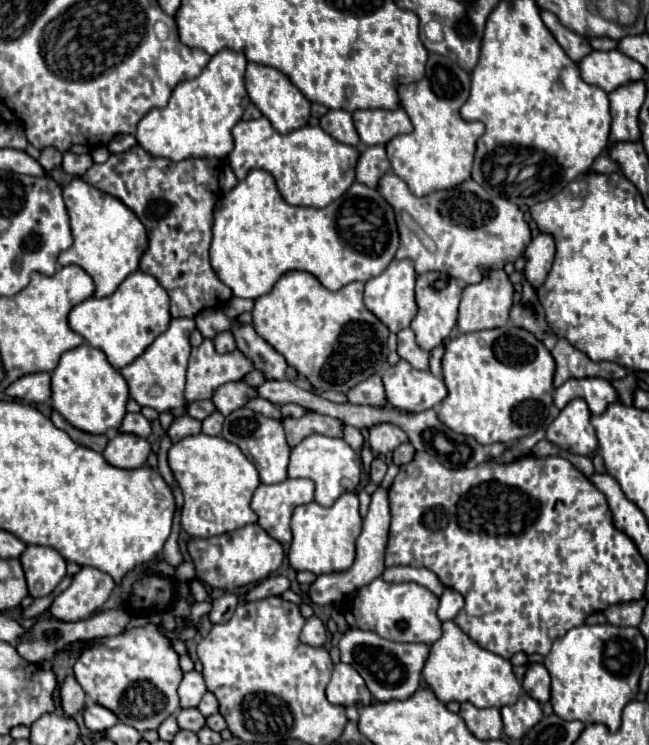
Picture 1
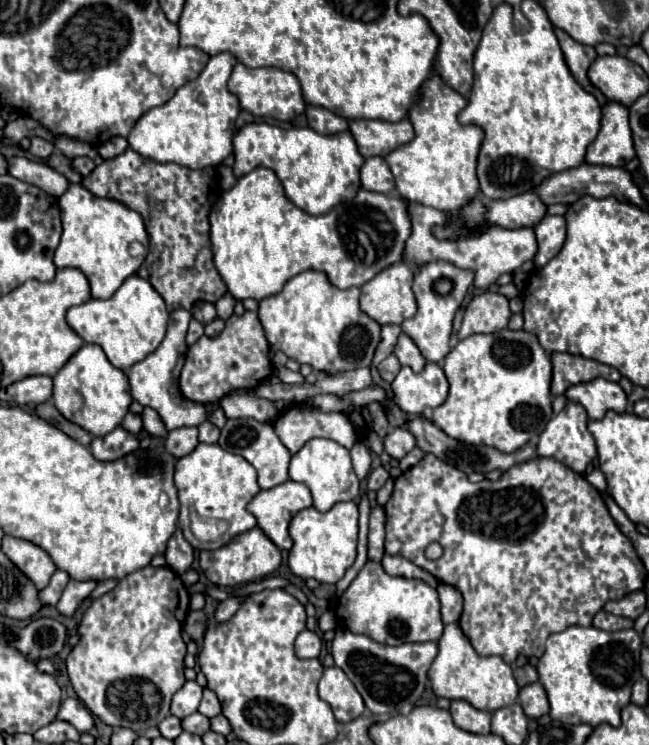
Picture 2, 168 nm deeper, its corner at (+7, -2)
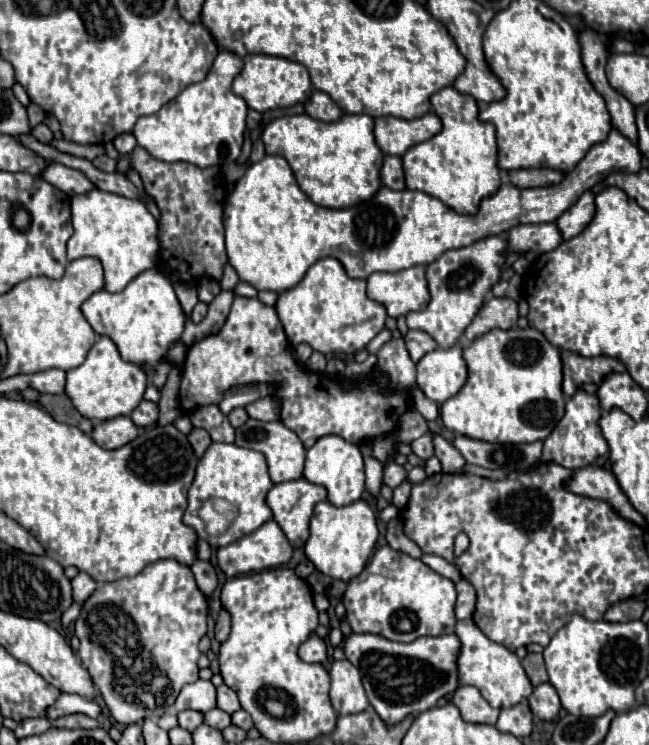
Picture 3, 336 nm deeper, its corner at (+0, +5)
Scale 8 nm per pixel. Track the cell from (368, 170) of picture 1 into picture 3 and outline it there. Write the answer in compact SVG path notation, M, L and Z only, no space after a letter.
M385 156L383 168L381 168L381 180L391 190L403 190L405 188L403 160L399 156Z

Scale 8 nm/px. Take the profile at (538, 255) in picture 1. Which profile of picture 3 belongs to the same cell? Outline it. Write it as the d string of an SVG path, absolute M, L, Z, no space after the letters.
M587 190L563 216L557 220L557 226L565 240L577 236L595 216L595 194Z

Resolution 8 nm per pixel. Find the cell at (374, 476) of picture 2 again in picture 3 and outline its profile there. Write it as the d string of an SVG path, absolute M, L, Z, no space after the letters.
M391 462L389 466L385 466L385 478L383 478L383 482L389 486L389 488L397 488L401 482L405 482L407 480L407 472L405 472L405 468L403 466L399 466L399 464L395 464L395 462Z

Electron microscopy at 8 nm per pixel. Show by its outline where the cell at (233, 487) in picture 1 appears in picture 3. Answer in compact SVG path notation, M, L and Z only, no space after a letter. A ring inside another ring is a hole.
M213 442L207 448L205 456L197 464L197 474L195 474L195 480L193 480L191 488L189 488L189 506L185 510L183 522L187 526L195 528L195 532L199 534L199 538L207 540L211 546L215 546L215 548L227 546L227 544L231 544L231 542L235 542L235 540L251 534L261 524L265 524L267 520L273 518L273 512L271 512L271 508L265 502L265 496L271 490L271 486L273 486L273 482L271 482L271 478L267 474L267 462L265 462L265 456L261 452L249 450L249 448L241 448L237 444L219 444L219 442ZM209 498L223 498L223 500L227 500L231 504L237 504L237 518L219 536L209 536L205 532L205 526L201 524L201 518L197 516L197 510Z

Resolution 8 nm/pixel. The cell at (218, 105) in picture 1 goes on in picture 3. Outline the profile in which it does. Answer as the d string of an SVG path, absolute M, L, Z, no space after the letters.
M221 50L205 80L187 86L159 112L137 120L133 128L137 144L163 162L183 160L199 168L233 164L241 154L247 118L247 102L231 90L231 84L241 68L243 60L237 54Z

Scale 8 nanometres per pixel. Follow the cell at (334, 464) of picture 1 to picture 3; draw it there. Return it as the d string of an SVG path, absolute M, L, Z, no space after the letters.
M323 436L307 450L303 476L313 484L325 486L329 492L327 500L335 506L347 506L359 500L361 494L365 492L365 472L363 472L361 450L357 444L351 444L341 436Z

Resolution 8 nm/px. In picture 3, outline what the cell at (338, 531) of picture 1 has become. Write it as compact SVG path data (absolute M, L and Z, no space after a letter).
M325 500L315 506L315 512L311 516L311 536L305 544L305 554L317 566L319 572L349 582L351 578L363 572L375 548L377 536L377 518L365 500L357 500L343 508L337 508Z

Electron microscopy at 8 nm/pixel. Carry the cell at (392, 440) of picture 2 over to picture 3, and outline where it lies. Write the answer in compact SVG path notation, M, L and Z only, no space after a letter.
M427 432L427 434L423 434L421 438L413 440L413 442L411 442L411 448L413 448L413 452L415 452L417 456L429 460L429 458L433 456L433 434Z

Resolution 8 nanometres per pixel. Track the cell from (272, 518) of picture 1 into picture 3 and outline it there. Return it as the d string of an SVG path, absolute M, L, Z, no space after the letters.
M305 478L275 484L267 494L267 504L273 510L275 522L283 528L293 548L303 548L309 538L309 520L317 502L327 500L323 486L311 484Z

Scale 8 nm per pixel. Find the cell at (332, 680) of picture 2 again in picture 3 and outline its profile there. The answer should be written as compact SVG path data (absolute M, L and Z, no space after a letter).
M349 660L333 662L329 674L331 674L331 704L337 714L363 712L363 708L369 706L369 700L361 684L361 674Z

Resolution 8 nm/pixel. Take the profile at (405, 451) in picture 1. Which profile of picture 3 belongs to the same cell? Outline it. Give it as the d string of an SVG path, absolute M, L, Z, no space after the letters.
M435 436L435 456L441 462L443 472L461 472L465 468L465 458L461 456L461 452L447 440L443 440L441 436Z

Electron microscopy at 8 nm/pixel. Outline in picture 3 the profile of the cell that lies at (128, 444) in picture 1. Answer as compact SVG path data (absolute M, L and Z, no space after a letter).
M117 416L113 420L103 420L99 424L95 424L91 438L107 450L115 450L121 448L123 444L135 440L137 436L137 426L131 422L129 416Z

